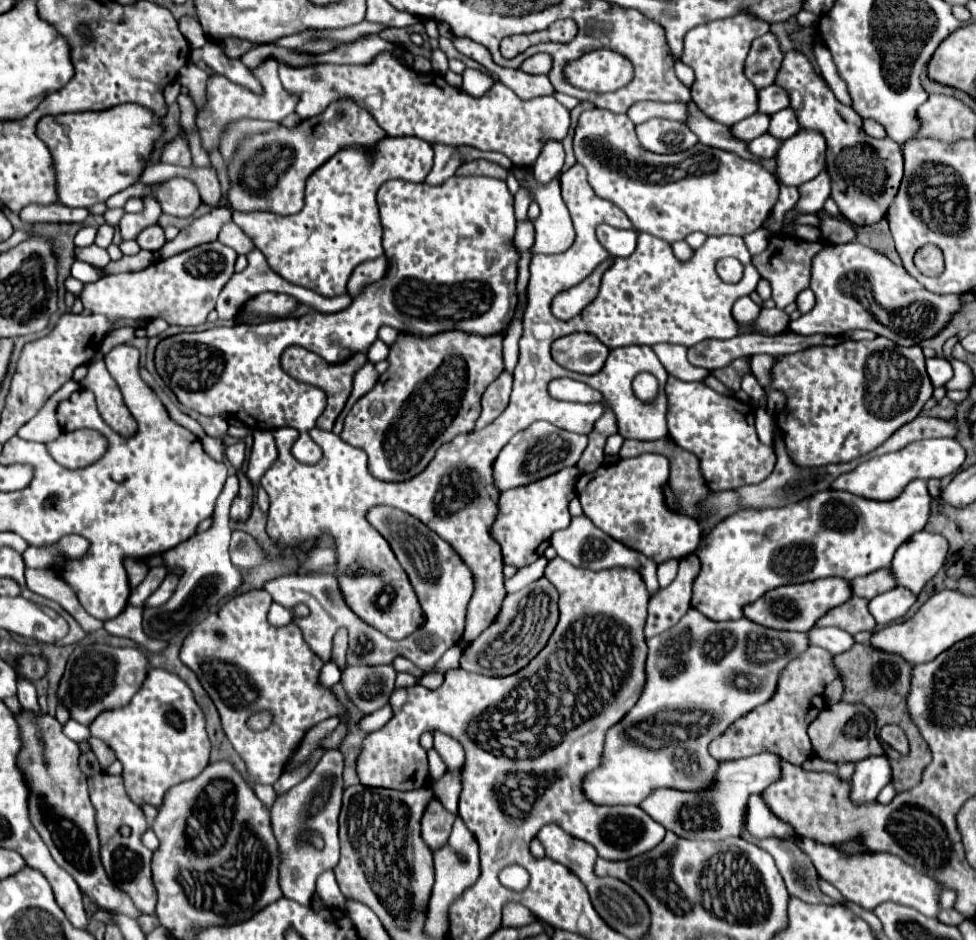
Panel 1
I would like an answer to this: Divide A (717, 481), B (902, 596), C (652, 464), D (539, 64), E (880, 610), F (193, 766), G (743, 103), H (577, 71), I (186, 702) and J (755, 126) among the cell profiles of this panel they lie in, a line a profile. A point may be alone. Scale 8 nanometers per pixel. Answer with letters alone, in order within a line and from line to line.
A
B E
C
D
F I
G
H
J

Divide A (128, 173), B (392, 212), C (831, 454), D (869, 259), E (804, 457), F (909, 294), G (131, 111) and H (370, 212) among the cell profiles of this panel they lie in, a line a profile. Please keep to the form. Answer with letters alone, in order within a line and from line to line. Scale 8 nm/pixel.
A G
B
C E
D F
H

